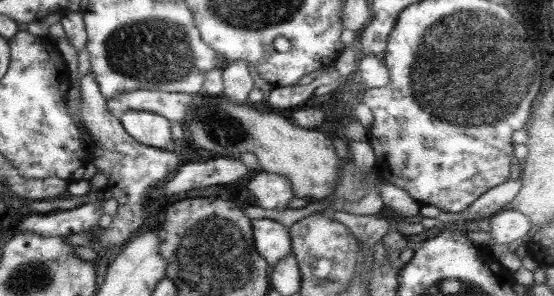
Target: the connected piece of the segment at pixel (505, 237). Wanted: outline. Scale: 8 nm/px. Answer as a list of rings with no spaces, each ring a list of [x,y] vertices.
[[[502,209],[486,219],[490,221],[488,245],[507,244],[514,239],[524,238],[531,228],[530,220],[519,211]]]

